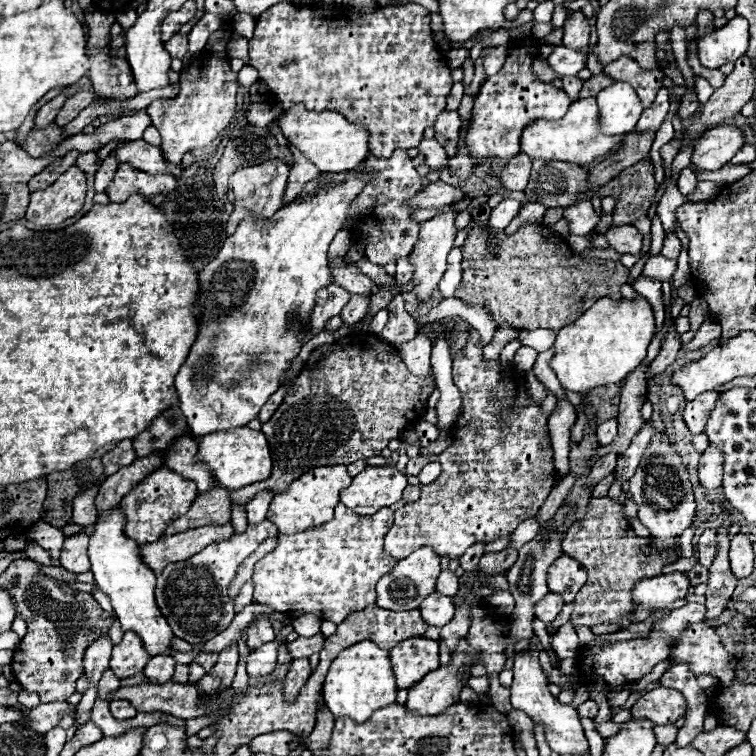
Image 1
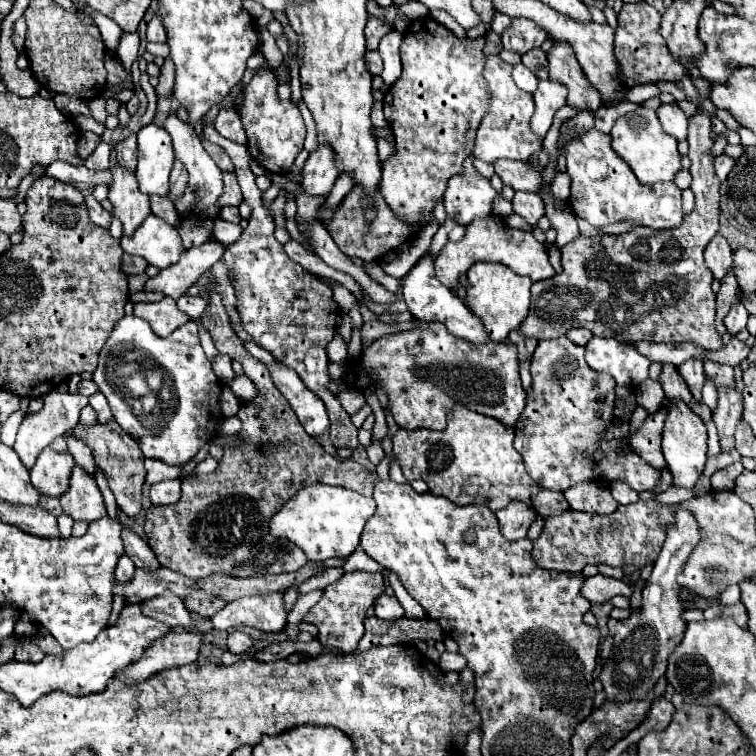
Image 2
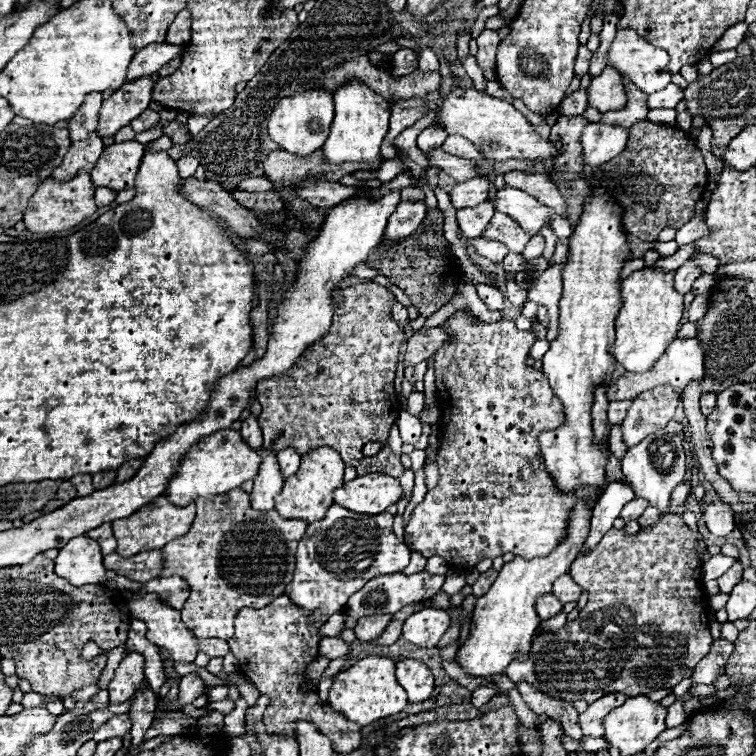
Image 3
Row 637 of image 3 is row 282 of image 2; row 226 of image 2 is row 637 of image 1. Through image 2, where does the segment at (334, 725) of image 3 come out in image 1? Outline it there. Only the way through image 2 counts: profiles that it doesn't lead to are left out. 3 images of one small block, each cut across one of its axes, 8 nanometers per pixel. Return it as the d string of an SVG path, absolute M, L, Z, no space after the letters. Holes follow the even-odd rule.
M256 618L256 620L252 620L250 626L246 628L246 644L248 644L250 650L260 648L262 644L272 642L274 638L276 638L274 628L272 628L272 624L270 624L268 620L264 620L264 618Z

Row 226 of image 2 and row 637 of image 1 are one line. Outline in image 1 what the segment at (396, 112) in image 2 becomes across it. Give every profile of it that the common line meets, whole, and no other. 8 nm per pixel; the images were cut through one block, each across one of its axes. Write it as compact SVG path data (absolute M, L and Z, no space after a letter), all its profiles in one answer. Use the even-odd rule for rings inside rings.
M422 636L408 638L390 650L398 688L416 686L426 674L438 670L438 642Z

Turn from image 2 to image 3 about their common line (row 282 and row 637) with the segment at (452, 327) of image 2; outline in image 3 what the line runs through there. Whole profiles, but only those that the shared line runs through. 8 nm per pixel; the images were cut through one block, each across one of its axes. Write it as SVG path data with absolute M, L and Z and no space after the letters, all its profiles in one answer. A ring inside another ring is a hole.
M424 608L412 614L402 628L402 636L418 648L436 648L438 638L450 628L450 616L438 608Z

